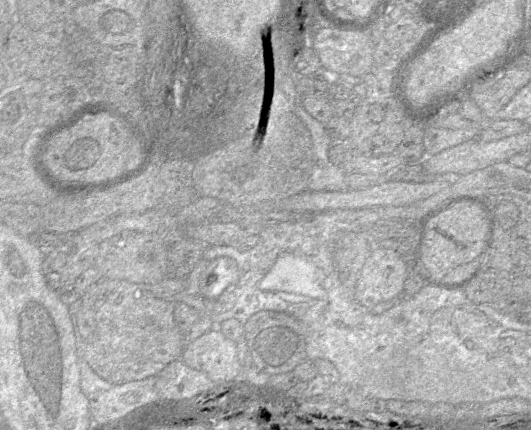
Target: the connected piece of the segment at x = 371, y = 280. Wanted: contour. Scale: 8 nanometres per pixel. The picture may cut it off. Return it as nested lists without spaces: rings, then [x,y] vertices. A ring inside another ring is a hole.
[[[373,247],[361,270],[354,299],[366,308],[404,294],[407,261],[397,252]]]

